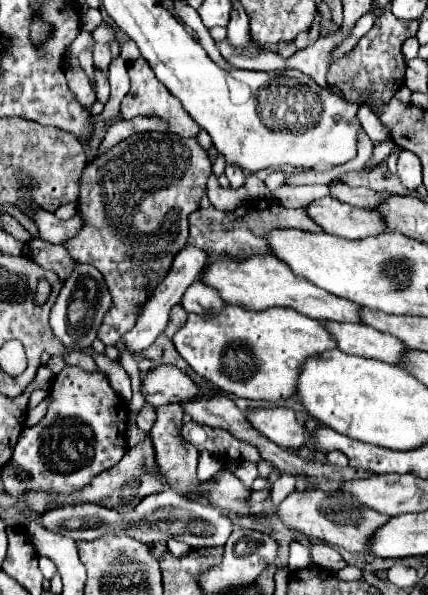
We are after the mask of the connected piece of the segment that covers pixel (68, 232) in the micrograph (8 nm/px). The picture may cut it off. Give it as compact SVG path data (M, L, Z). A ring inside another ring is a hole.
M37 212L37 228L43 240L51 242L51 244L63 244L67 240L71 240L73 236L77 236L77 232L83 226L83 216L73 216L71 220L63 222L59 220L55 214L49 212Z

